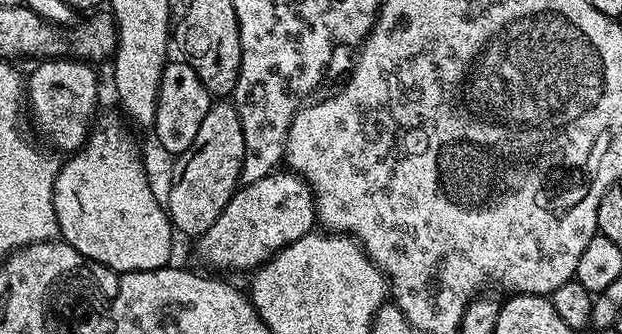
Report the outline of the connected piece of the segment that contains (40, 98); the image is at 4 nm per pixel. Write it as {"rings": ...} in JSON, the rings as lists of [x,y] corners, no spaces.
{"rings":[[[50,57],[24,83],[24,99],[28,104],[28,119],[51,143],[55,152],[73,153],[90,138],[94,110],[98,107],[98,75],[91,64],[73,57]]]}

